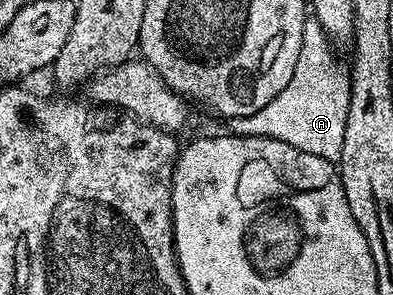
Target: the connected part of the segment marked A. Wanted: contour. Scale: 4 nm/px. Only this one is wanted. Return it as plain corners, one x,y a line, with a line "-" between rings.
315,18
304,21
302,32
302,50
298,50
298,66
294,66
294,78
286,82
286,90
278,94
262,110
249,116
233,116
227,121
227,131
234,136
265,136
286,142
306,154
314,154
318,158
326,158
326,162
339,165
342,158
342,138
346,138
346,114
350,106
350,86
352,85
349,73
340,69
336,61
334,45
328,39
326,30

